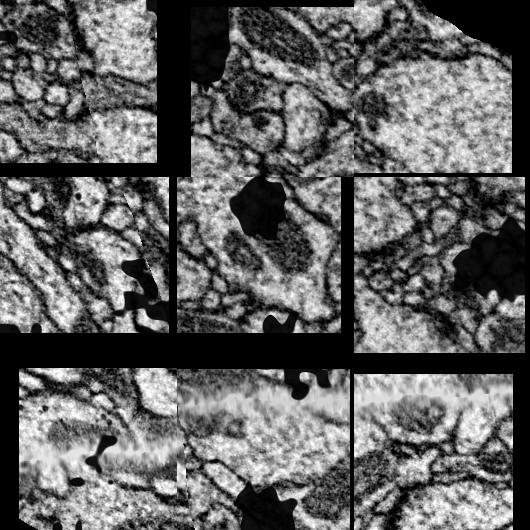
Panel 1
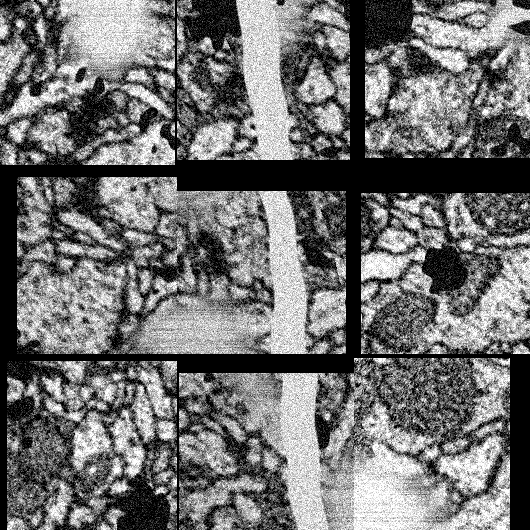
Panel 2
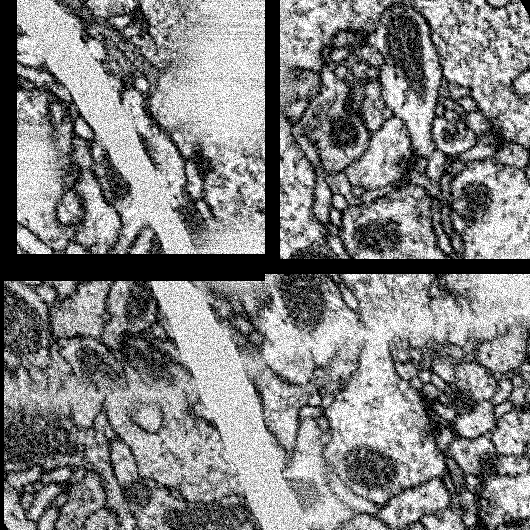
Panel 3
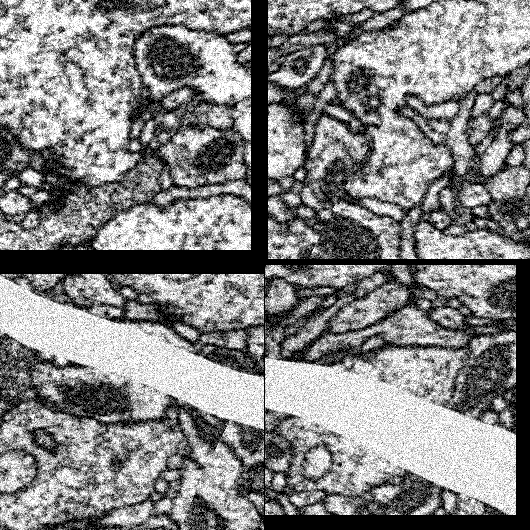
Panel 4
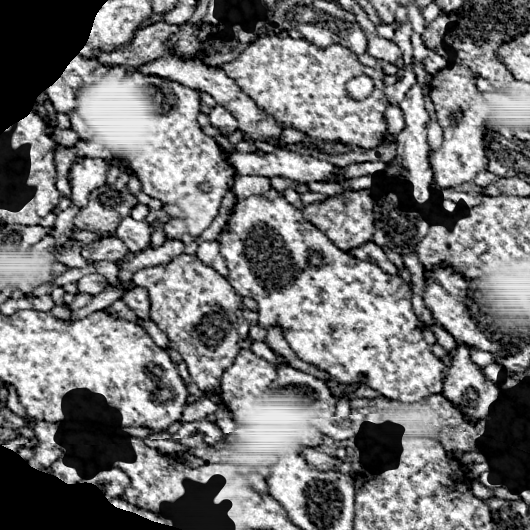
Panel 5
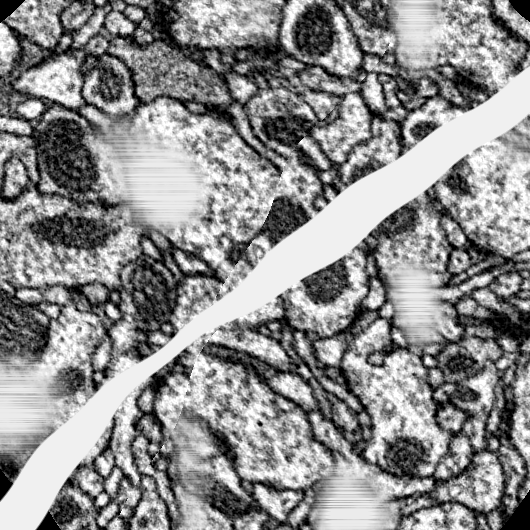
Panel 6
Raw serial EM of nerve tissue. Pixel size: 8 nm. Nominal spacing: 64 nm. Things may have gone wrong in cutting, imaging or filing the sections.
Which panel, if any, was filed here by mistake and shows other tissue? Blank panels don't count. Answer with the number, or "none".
2

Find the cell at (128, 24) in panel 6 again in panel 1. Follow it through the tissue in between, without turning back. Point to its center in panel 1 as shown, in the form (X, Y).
(28, 85)

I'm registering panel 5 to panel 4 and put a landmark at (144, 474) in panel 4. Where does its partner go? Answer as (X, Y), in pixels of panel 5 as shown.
(483, 214)

